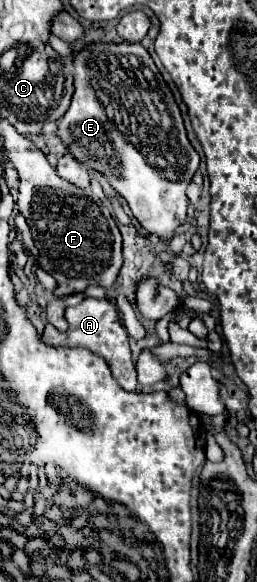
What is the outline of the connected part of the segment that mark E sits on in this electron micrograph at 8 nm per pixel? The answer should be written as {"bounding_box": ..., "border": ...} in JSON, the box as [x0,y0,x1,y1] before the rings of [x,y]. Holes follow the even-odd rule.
{"bounding_box":[57,42,201,248],"border":[[[121,42],[121,44],[89,44],[89,46],[85,46],[81,52],[75,52],[75,94],[73,94],[73,100],[71,100],[69,110],[57,120],[57,136],[61,138],[61,142],[65,144],[65,148],[69,150],[69,154],[73,154],[73,158],[75,158],[77,162],[87,164],[87,166],[91,166],[93,170],[99,170],[99,172],[107,178],[107,182],[115,188],[115,192],[121,194],[121,196],[127,200],[127,204],[129,204],[133,216],[139,220],[139,224],[141,224],[149,234],[157,234],[161,246],[167,248],[169,242],[171,242],[171,236],[175,234],[175,230],[187,220],[189,200],[187,200],[185,190],[187,190],[187,186],[189,186],[195,170],[199,168],[199,160],[201,160],[201,158],[199,158],[199,154],[195,152],[195,148],[191,146],[191,142],[189,142],[189,138],[187,138],[185,124],[183,124],[183,118],[181,118],[181,110],[179,110],[179,106],[177,106],[175,98],[173,98],[173,92],[169,90],[167,82],[163,80],[161,72],[157,70],[153,58],[149,56],[149,52],[147,52],[141,44],[131,44],[131,42]],[[169,156],[173,156],[175,160],[171,162]]]}

